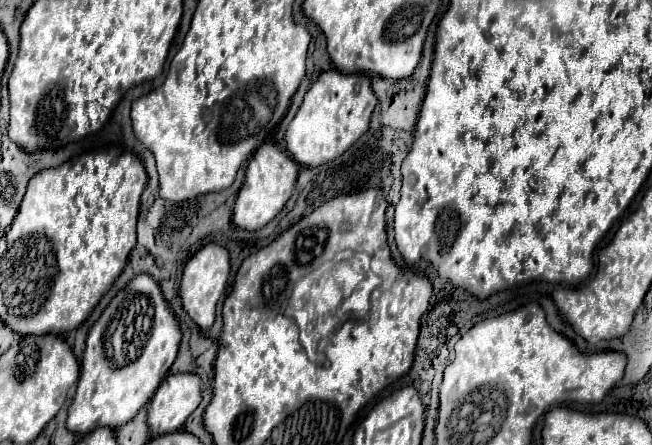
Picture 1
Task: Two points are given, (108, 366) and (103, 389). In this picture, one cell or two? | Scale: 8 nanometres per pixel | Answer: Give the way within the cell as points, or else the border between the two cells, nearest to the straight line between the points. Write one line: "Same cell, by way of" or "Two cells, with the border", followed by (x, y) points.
Same cell, by way of (103, 377)

